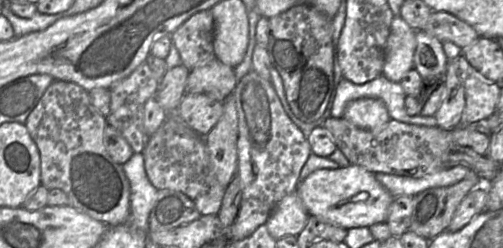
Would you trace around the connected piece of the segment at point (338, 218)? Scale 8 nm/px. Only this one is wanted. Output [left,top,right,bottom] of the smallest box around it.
[296,164,394,230]

